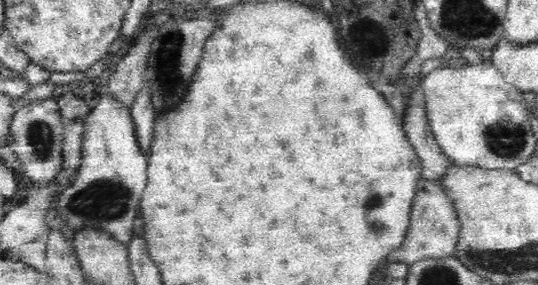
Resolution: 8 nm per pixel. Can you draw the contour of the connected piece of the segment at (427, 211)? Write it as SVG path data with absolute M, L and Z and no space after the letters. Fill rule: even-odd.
M421 178L418 181L410 215L410 227L402 247L395 250L393 255L387 257L390 263L406 263L407 265L427 257L445 257L455 251L456 230L459 224L455 219L455 208L443 191L441 184L436 180Z

